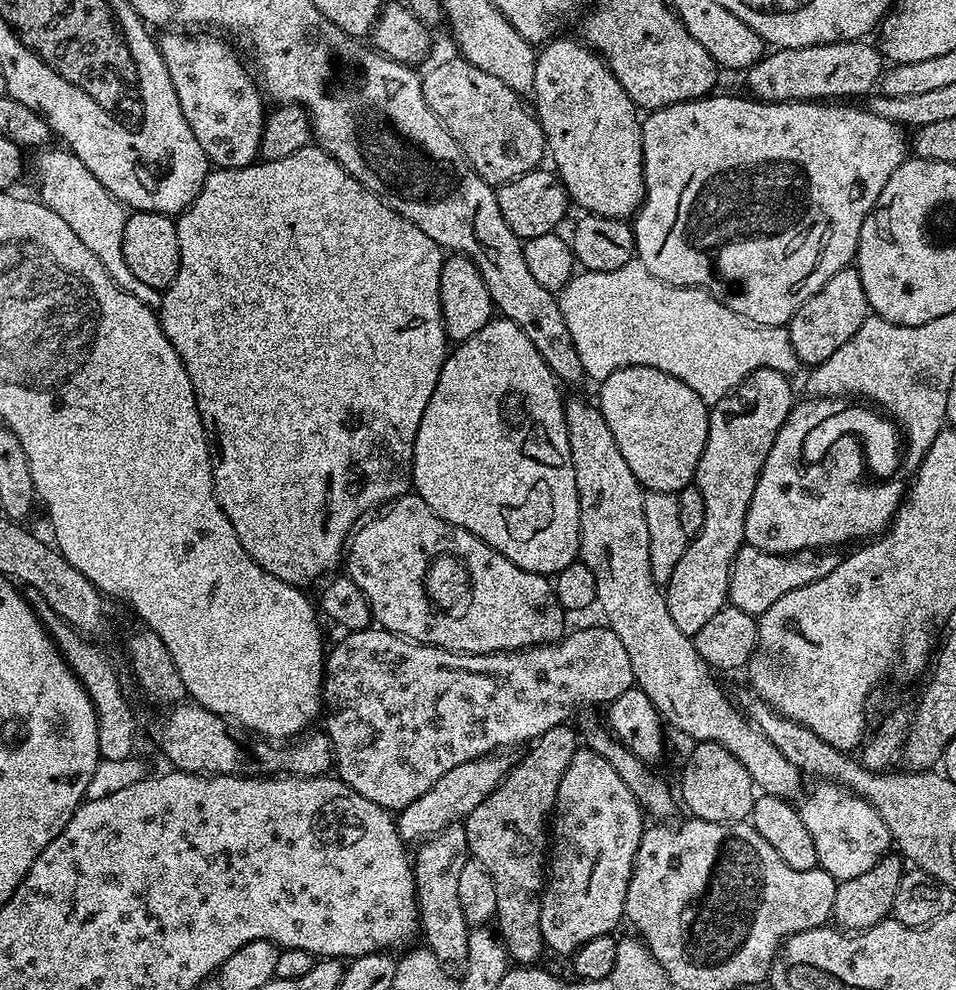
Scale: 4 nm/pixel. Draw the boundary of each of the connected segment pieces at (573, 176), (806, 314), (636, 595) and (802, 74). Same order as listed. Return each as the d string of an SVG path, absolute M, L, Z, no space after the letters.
M553 38L539 49L534 70L532 92L536 96L534 111L546 137L546 148L553 160L554 171L568 191L569 201L585 213L609 216L619 220L635 217L644 203L644 150L641 117L631 98L622 90L618 78L603 58L587 44L576 40Z
M849 266L838 270L822 290L818 290L792 315L786 327L790 334L790 346L794 346L794 354L801 365L815 366L826 362L830 354L835 354L841 346L846 346L854 334L858 334L858 326L866 322L870 315L866 290L862 290L862 278L855 267Z
M580 396L567 397L564 400L564 417L566 418L566 434L570 438L570 458L574 466L574 478L578 486L578 502L580 503L580 555L579 559L590 566L590 574L594 574L596 583L596 604L604 611L607 627L622 638L622 646L626 646L626 654L630 658L632 678L635 687L641 688L650 698L650 702L669 725L673 724L678 731L694 738L693 741L714 741L715 744L728 750L742 766L746 767L753 785L767 796L794 798L800 788L802 773L764 734L753 727L752 721L716 685L713 669L698 654L695 643L678 626L674 626L674 618L670 618L670 610L664 601L661 585L656 583L650 570L650 530L646 530L646 510L644 509L645 489L640 487L638 478L634 478L634 470L626 466L626 458L622 458L622 450L618 450L618 442L614 442L614 434L610 434L610 426L606 426L606 418L602 418L599 407L595 403L587 404Z
M858 39L844 40L841 44L776 48L747 69L747 91L755 99L770 104L787 104L797 100L840 102L852 98L848 96L867 97L879 85L886 61L875 43L864 43L868 42Z

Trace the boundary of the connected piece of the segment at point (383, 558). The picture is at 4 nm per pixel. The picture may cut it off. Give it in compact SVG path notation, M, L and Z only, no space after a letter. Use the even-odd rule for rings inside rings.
M415 494L400 496L392 501L379 514L365 519L355 529L350 543L346 548L346 574L366 594L370 602L373 621L385 632L393 636L402 636L406 640L415 640L418 644L432 644L436 648L445 648L451 652L469 652L470 654L490 654L491 652L519 652L521 648L534 648L538 644L555 644L565 635L564 619L566 613L554 594L554 584L549 577L541 576L538 572L522 570L510 558L506 558L498 550L494 550L486 542L482 542L474 534L446 522L422 498Z

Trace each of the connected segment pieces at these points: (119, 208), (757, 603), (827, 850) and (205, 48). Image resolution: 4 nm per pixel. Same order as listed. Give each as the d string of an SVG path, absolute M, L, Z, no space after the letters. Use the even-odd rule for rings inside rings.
M41 151L41 156L36 160L36 168L40 171L40 203L53 208L69 224L70 230L74 230L74 234L82 238L82 242L96 255L98 262L106 266L106 274L114 278L119 288L126 290L126 294L134 294L134 298L138 298L138 302L142 302L147 308L159 309L161 289L146 286L146 282L134 278L130 266L126 266L126 258L122 258L122 230L129 217L125 205L114 199L110 190L106 190L106 186L102 186L102 182L98 182L98 178L94 178L94 174L86 170L86 166L82 166L74 153L59 151Z
M745 543L738 550L732 563L732 573L728 576L728 604L758 618L770 610L782 594L790 594L790 590L798 590L818 578L826 578L826 574L841 562L839 555L832 555L836 554L817 554L812 550L791 554L759 552L754 545Z
M823 782L817 783L816 786L804 801L799 801L798 807L802 823L806 830L810 830L810 838L814 838L814 850L818 850L819 867L825 868L837 882L858 878L858 874L866 874L866 870L879 863L890 848L890 837L882 818L876 813L874 806L870 806L861 796L856 796L845 788Z
M168 30L161 36L164 37L159 37L158 40L160 53L166 62L166 70L174 82L174 94L178 94L182 114L186 114L186 122L190 122L194 138L198 138L198 146L202 146L202 150L216 168L244 168L253 163L260 154L266 100L257 81L256 84L252 81L251 74L236 57L235 50L227 44L229 41L216 34L185 34L180 30Z

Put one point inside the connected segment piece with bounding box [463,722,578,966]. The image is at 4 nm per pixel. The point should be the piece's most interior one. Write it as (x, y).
(506, 832)

